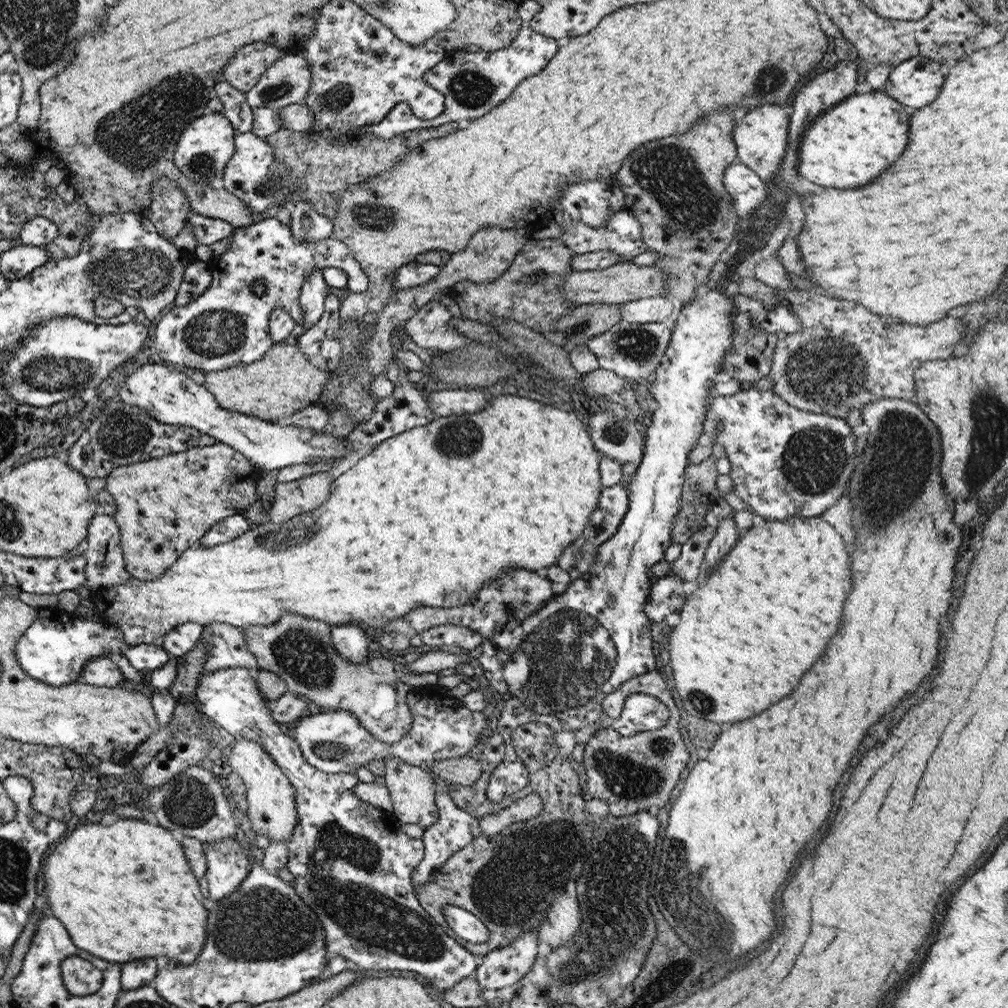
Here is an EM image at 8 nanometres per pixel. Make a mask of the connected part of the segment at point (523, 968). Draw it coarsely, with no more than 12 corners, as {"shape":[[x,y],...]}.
{"shape":[[536,931],[483,956],[483,990],[518,982],[538,957]]}

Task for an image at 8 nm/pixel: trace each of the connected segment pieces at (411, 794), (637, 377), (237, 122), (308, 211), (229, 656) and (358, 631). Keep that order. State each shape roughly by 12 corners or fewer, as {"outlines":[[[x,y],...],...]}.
{"outlines":[[[385,762],[394,816],[424,830],[438,822],[429,772]],[[620,320],[586,345],[600,368],[654,382],[672,330]],[[222,80],[212,93],[223,102],[221,113],[236,135],[252,130],[246,93]],[[312,201],[292,205],[291,230],[300,241],[333,234],[333,222]],[[203,627],[210,653],[201,676],[224,668],[260,670],[246,649],[244,629]],[[358,623],[330,630],[337,652],[351,662],[368,658],[369,631]]]}

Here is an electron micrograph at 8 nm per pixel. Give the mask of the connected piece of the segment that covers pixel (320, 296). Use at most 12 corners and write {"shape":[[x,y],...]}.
{"shape":[[322,269],[310,271],[299,297],[306,329],[323,316],[331,288]]}

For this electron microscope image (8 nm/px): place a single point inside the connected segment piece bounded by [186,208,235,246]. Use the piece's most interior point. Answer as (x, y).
(207, 231)

